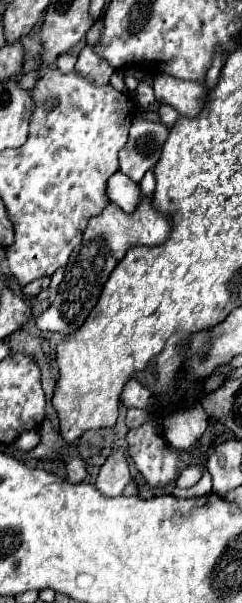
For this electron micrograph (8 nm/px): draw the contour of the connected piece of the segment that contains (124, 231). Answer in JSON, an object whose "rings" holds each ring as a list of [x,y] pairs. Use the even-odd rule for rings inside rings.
{"rings":[[[143,196],[135,212],[131,214],[123,212],[117,204],[109,202],[99,216],[89,218],[81,246],[77,246],[71,252],[57,296],[47,308],[47,312],[43,312],[37,318],[37,328],[45,332],[59,332],[63,336],[75,334],[81,328],[81,324],[87,320],[91,310],[95,308],[103,284],[107,282],[113,268],[121,262],[125,252],[133,246],[159,246],[169,238],[169,234],[171,234],[169,218],[155,210],[149,196]]]}

